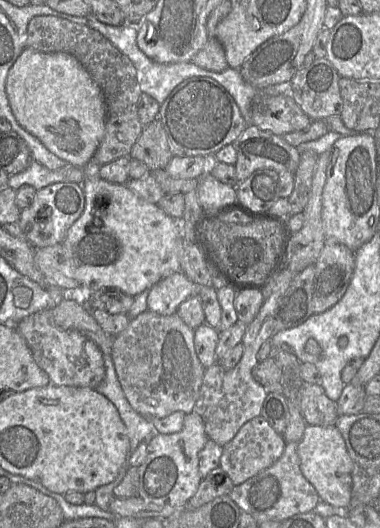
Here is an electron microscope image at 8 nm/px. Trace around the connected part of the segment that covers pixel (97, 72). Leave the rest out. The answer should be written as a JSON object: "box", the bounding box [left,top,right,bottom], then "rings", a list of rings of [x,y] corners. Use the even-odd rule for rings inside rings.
{"box":[25,16,144,166],"rings":[[[54,16],[33,17],[27,24],[26,33],[25,48],[71,54],[101,89],[106,107],[105,130],[91,159],[102,166],[121,157],[128,157],[144,127],[137,115],[137,104],[142,92],[130,59],[96,30]]]}

